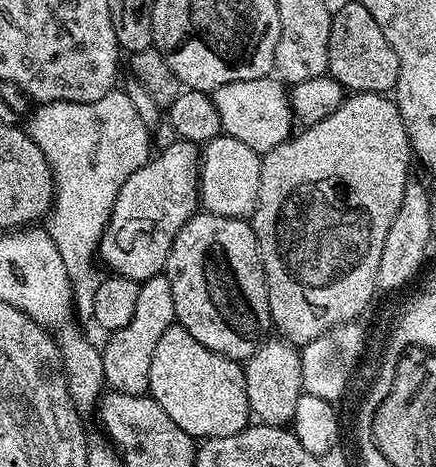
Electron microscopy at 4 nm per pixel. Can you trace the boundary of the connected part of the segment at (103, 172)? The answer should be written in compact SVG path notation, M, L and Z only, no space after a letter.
M122 89L110 90L101 100L92 102L44 102L30 111L25 122L27 135L41 148L45 160L51 169L51 178L55 182L53 205L45 219L45 229L50 234L53 244L57 244L57 252L61 252L61 260L65 260L67 274L74 286L73 305L80 319L93 318L93 298L97 278L91 261L96 261L99 252L99 241L107 227L109 216L113 212L113 204L117 200L117 192L121 192L121 184L137 172L153 154L153 134L141 120L137 108L133 108L133 100Z

